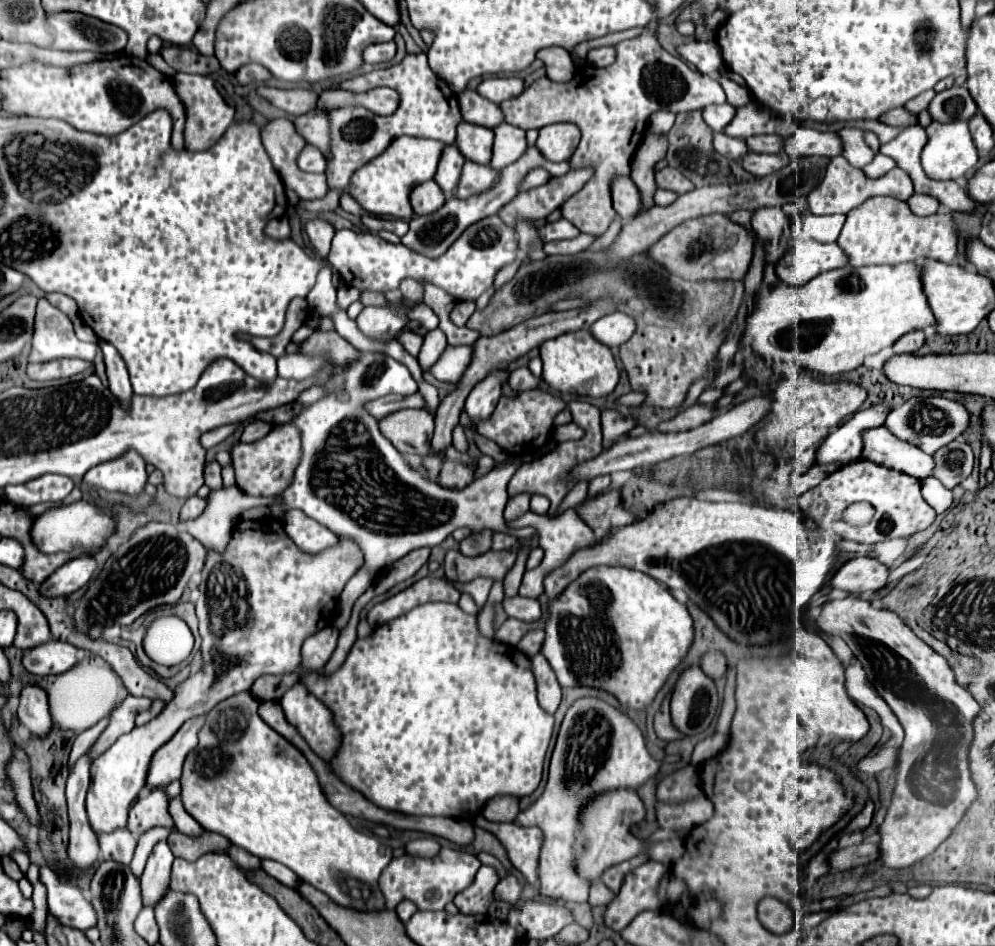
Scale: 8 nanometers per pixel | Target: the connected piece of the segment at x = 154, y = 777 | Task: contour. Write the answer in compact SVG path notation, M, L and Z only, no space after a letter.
M194 717L186 721L178 733L166 741L150 761L150 771L146 775L146 789L150 787L166 787L172 781L180 779L182 763L186 755L198 745L198 731L204 725L206 717Z

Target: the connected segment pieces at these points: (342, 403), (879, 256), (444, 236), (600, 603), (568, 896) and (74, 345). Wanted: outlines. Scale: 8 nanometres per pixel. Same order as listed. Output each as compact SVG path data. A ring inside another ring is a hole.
M360 353L360 355L362 355L360 361L354 363L348 371L342 371L340 375L334 375L330 381L322 383L330 391L322 401L306 407L292 421L292 425L296 425L302 433L302 461L296 467L294 483L280 495L284 503L270 507L274 517L282 517L288 509L300 509L308 517L312 517L318 523L322 523L324 527L328 527L332 533L340 533L344 537L350 537L362 547L362 553L366 557L366 565L346 583L346 587L340 595L338 617L334 621L336 629L346 627L354 601L374 583L376 575L384 567L388 567L390 563L404 557L406 553L420 549L420 547L440 545L452 531L456 531L460 527L468 527L472 533L480 533L484 529L490 529L490 531L508 533L512 537L518 537L518 533L520 533L520 529L510 529L504 521L504 515L502 515L506 501L508 501L506 485L512 479L512 475L516 473L518 465L514 463L514 465L504 465L504 467L492 469L486 475L474 479L464 489L442 487L438 483L438 479L422 477L418 471L414 471L402 459L402 455L394 449L394 445L380 433L378 421L374 417L370 417L362 407L366 401L378 399L388 393L412 395L414 391L418 391L416 381L412 379L408 367L398 363L396 359L390 359L380 353Z
M870 197L848 213L846 225L838 237L840 249L848 257L850 267L862 265L898 265L904 261L936 259L950 263L958 253L958 235L950 213L918 217L906 201L894 197Z
M528 147L518 161L514 161L512 165L508 165L500 171L498 183L492 187L492 191L486 191L486 195L474 195L474 199L456 199L454 197L454 199L448 199L438 211L434 211L434 215L414 217L410 221L410 231L402 237L402 245L410 247L412 251L418 251L420 255L428 255L430 259L438 259L462 235L462 231L466 231L466 227L470 227L472 223L478 223L484 217L496 215L510 199L514 199L518 195L518 183L522 183L522 175L526 175L526 171L532 171L534 167L546 167L546 171L550 171L552 177L564 175L570 171L566 161L550 163L536 147Z
M594 567L584 571L562 595L550 601L548 613L550 617L546 621L542 655L556 671L558 683L562 687L588 685L610 691L630 709L644 709L656 697L672 669L678 667L690 647L692 617L686 605L678 603L656 579L626 567Z
M582 697L570 705L552 751L546 791L534 805L530 805L526 811L520 811L520 815L514 819L514 823L522 827L540 827L544 833L538 861L542 897L562 903L588 901L590 885L576 875L570 855L574 831L578 827L578 811L596 793L620 787L636 789L646 779L656 775L658 769L660 763L646 751L642 731L626 713L596 697Z
M40 299L38 309L36 309L36 319L34 319L32 351L28 357L30 363L42 363L42 361L52 361L52 359L60 359L60 357L80 357L86 361L94 361L96 349L98 349L98 343L82 343L76 337L74 327L70 323L70 317L66 313L52 307L46 299Z

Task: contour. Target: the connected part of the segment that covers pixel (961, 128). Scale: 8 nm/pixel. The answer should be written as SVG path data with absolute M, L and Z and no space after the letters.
M932 121L926 127L926 133L928 133L928 143L922 151L922 167L930 179L938 179L938 181L962 179L976 167L978 151L968 131L968 121L958 121L958 123Z

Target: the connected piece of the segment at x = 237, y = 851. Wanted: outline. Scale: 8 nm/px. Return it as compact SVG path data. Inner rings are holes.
M232 845L226 853L236 862L240 867L248 870L261 869L258 857L248 853L246 850Z

